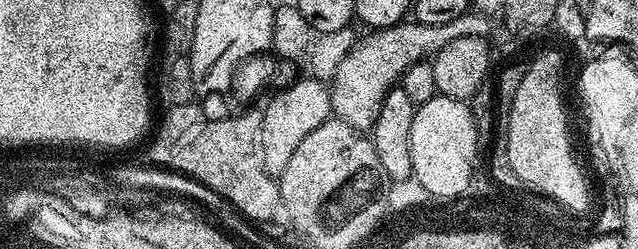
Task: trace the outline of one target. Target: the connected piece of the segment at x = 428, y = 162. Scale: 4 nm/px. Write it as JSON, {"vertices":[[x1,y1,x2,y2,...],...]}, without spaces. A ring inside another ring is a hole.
{"vertices":[[436,96,417,107,412,120,412,132,410,133,410,151,412,152,412,178,420,183,427,195,437,200,445,200,448,195,454,194,454,190,462,190,466,186,466,177,476,173,474,157,478,154,478,126,474,123,474,114,469,110,466,102,457,102,455,98,443,98]]}

